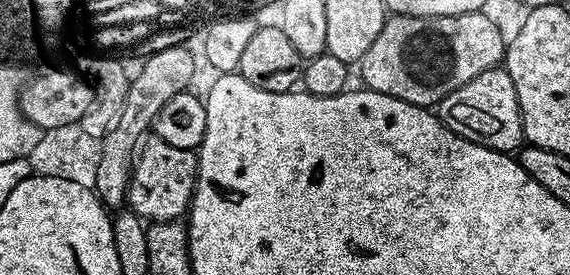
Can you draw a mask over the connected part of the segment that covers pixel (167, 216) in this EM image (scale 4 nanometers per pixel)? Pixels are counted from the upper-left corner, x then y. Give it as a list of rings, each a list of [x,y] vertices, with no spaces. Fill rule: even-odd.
[[[156,139],[149,140],[140,146],[133,163],[133,174],[129,180],[128,208],[149,223],[184,218],[189,202],[193,199],[193,189],[197,186],[196,152],[183,147],[171,147],[171,143]]]

